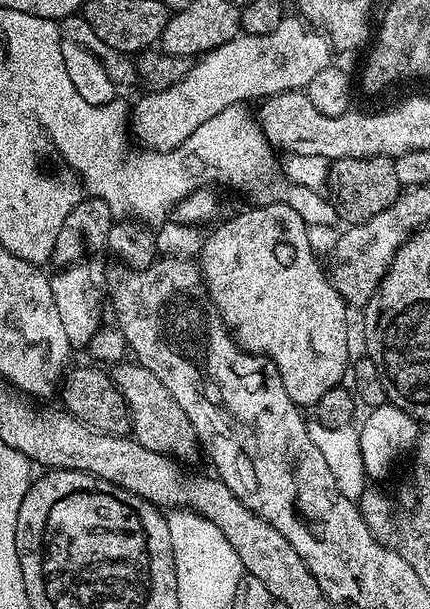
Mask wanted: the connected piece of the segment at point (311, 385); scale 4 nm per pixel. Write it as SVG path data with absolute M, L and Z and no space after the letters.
M283 202L251 207L227 222L219 221L206 243L201 243L202 280L211 300L222 313L222 319L230 327L234 341L251 354L273 360L290 399L300 408L314 408L324 392L339 385L345 374L347 377L352 362L350 330L346 327L348 303L334 286L327 267L325 270L318 263L310 243L311 227L306 225L296 208Z

